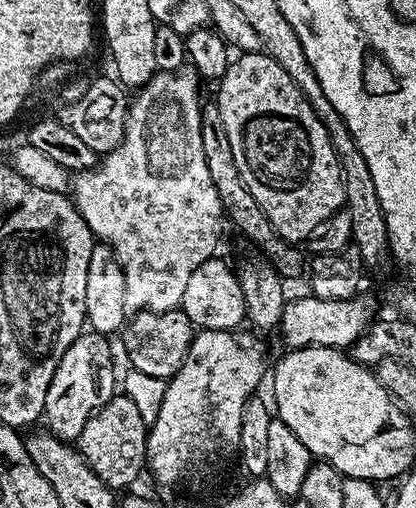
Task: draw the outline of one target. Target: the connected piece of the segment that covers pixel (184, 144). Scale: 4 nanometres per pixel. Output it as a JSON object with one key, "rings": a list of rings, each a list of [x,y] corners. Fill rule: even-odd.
{"rings":[[[184,65],[177,71],[156,71],[150,80],[134,92],[127,108],[125,133],[123,140],[109,154],[102,156],[101,162],[94,170],[78,172],[73,179],[73,202],[81,217],[87,223],[96,240],[102,241],[111,248],[119,268],[125,277],[125,307],[128,312],[137,311],[173,311],[183,302],[185,285],[189,285],[189,277],[197,265],[216,254],[215,246],[219,243],[219,226],[225,223],[225,214],[213,178],[210,177],[208,162],[205,159],[204,142],[202,141],[202,106],[199,101],[201,80],[198,71],[190,65]]]}

